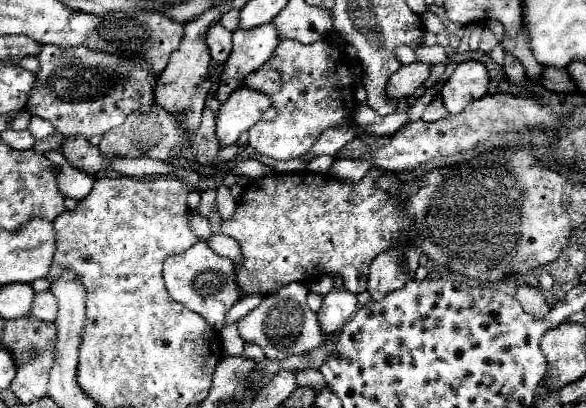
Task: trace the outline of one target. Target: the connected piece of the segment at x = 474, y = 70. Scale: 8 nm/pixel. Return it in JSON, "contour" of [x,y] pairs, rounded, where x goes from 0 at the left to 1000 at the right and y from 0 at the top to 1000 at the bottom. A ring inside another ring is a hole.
{"contour":[[[788,150],[778,159],[751,233],[768,277],[785,277],[799,252],[823,243],[833,228],[833,169],[819,150]]]}

